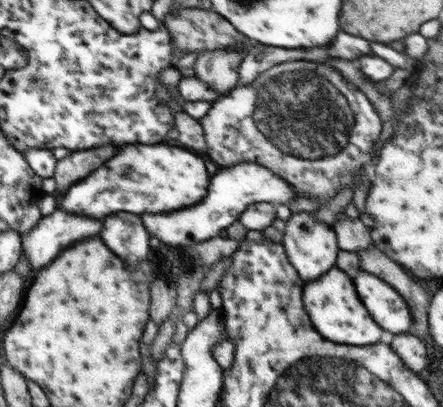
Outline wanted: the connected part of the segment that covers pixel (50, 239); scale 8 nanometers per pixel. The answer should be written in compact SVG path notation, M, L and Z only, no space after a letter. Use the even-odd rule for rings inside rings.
M56 208L52 214L45 215L32 230L22 235L21 254L28 260L30 270L44 269L46 265L50 265L58 257L58 253L62 253L74 241L92 237L92 235L98 237L101 233L101 227L104 226L102 221L103 219L90 219L84 215L76 215Z

